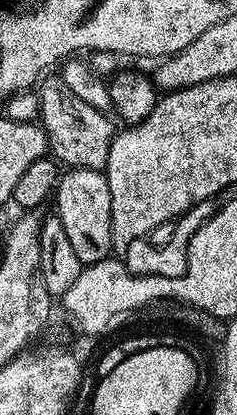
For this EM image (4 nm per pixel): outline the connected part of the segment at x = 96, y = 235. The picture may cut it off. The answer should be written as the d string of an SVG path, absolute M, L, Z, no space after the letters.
M69 168L57 179L55 217L67 231L71 249L79 256L82 266L102 262L114 253L113 225L111 224L111 188L104 173L87 168Z

